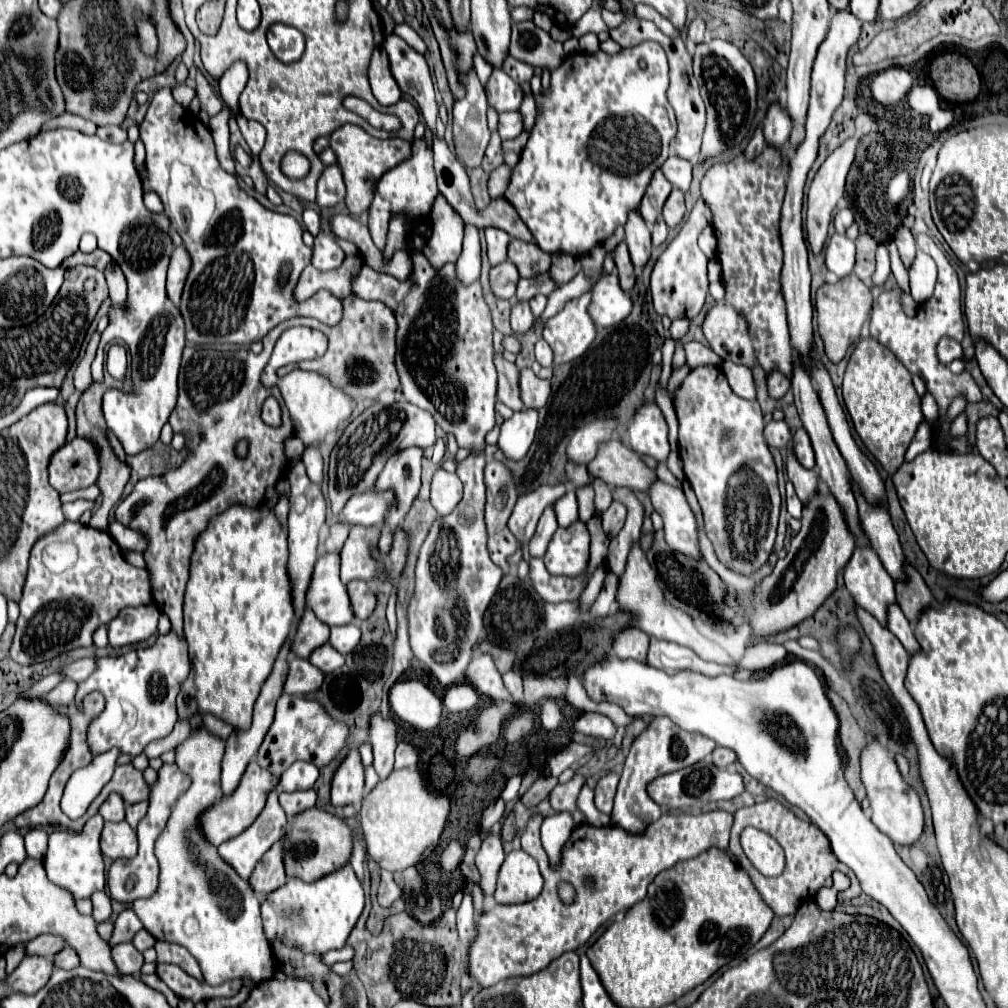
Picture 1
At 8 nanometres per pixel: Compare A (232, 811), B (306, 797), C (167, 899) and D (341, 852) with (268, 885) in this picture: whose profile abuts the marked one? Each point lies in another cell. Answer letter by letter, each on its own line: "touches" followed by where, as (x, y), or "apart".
A: apart
B: apart
C: touches (253, 890)
D: touches (282, 859)

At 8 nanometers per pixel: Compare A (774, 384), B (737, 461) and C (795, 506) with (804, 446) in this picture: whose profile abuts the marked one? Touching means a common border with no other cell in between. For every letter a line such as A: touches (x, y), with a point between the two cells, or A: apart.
A: apart
B: apart
C: apart

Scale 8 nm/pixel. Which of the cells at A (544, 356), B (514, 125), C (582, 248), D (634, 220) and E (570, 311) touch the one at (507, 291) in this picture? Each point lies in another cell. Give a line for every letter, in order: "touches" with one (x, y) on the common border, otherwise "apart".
A: apart
B: apart
C: apart
D: apart
E: apart

